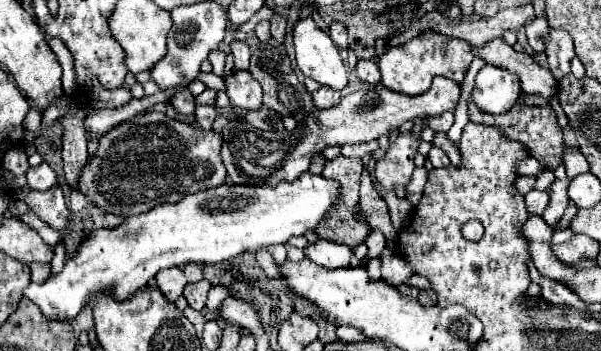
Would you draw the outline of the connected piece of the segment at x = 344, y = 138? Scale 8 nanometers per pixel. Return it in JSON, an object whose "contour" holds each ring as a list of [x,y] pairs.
{"contour":[[[435,77],[433,85],[423,95],[401,95],[389,91],[377,83],[367,89],[359,89],[345,95],[335,107],[313,109],[293,131],[261,131],[247,121],[229,119],[221,131],[223,147],[221,159],[227,167],[231,183],[265,183],[273,185],[281,179],[297,179],[309,169],[311,157],[319,155],[325,147],[343,147],[347,143],[367,143],[397,131],[405,121],[413,121],[423,115],[441,115],[455,111],[459,101],[459,83],[447,77]]]}

